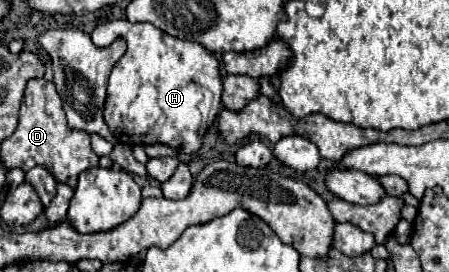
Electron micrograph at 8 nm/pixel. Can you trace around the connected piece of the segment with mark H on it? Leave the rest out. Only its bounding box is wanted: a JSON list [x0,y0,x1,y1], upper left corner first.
[91,19,222,153]

